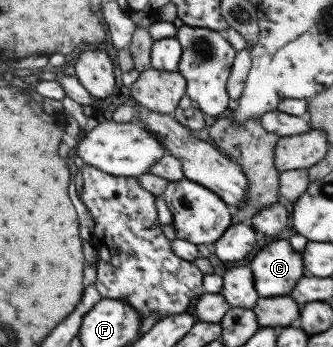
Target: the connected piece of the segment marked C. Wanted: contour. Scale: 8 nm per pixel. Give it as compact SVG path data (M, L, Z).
M277 239L266 245L249 263L254 275L255 289L261 298L287 296L297 285L299 279L307 275L302 253L291 248L289 239Z

